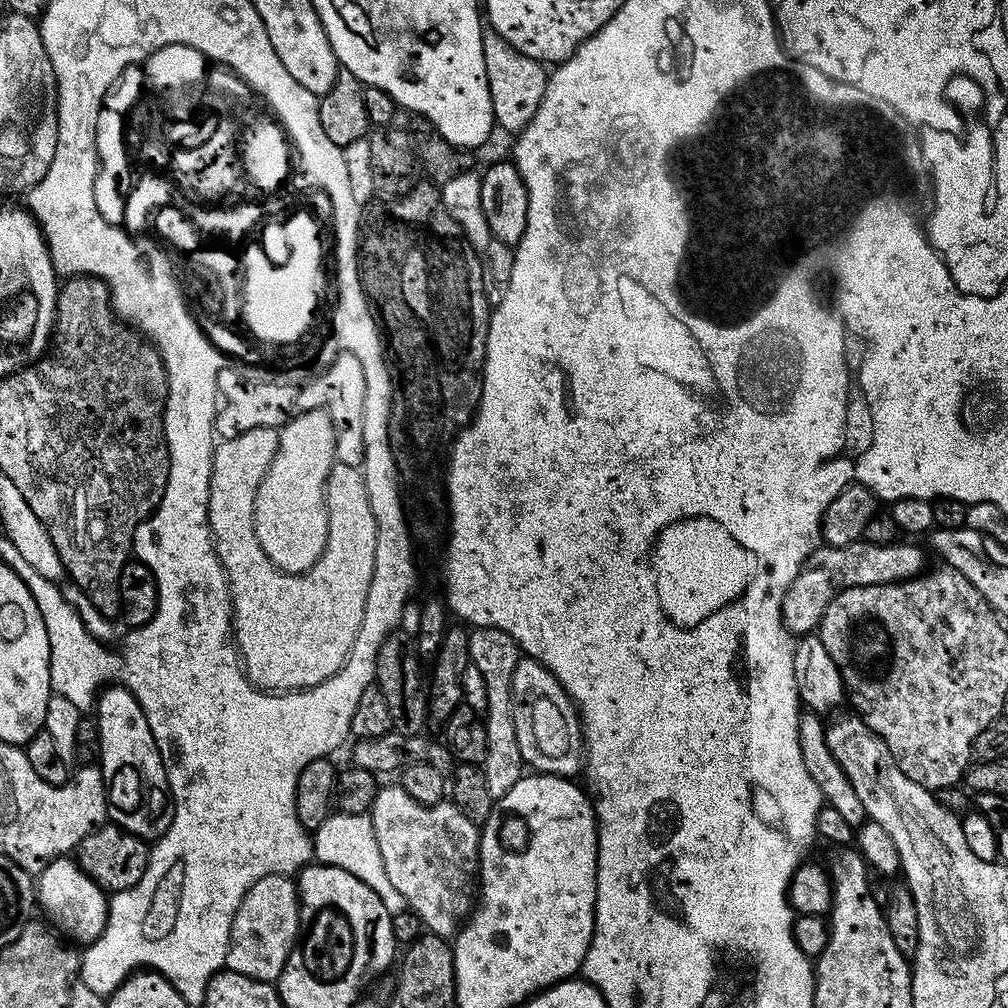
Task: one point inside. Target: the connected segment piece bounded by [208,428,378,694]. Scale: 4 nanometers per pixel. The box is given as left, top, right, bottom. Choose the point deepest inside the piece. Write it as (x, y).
(292, 632)

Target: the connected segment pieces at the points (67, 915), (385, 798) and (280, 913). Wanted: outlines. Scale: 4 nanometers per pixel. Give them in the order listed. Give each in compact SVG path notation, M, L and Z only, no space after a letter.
M60 857L49 861L36 880L36 900L43 910L52 918L51 923L55 929L67 939L72 938L73 943L87 946L99 938L108 920L108 898L104 890L86 874L71 857Z
M399 786L381 787L372 803L370 815L374 838L378 838L378 850L382 854L382 862L386 866L391 885L402 894L407 907L418 914L421 925L431 935L455 937L474 907L473 896L478 888L480 867L480 828L470 822L470 818L466 818L466 814L462 814L456 804L420 804Z
M288 874L264 876L250 886L250 890L242 898L242 902L234 914L234 922L230 926L228 953L224 959L227 971L246 974L246 978L251 980L279 981L282 970L288 961L288 956L296 947L301 935L300 894L297 881Z

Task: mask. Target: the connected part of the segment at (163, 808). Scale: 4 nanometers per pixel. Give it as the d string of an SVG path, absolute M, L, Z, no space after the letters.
M123 686L112 687L116 688L101 691L94 704L94 719L100 735L98 767L108 793L108 820L138 838L155 842L170 830L172 821L172 791L162 754L158 754L150 722L146 722L146 714L134 694Z

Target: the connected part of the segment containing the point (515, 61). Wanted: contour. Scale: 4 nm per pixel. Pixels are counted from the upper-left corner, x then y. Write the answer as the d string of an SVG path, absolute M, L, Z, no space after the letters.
M494 31L484 32L482 38L484 61L486 62L486 82L490 86L490 102L492 118L511 134L523 132L534 114L540 109L542 98L546 94L546 86L550 75L535 56L526 56L523 52L512 49L502 37Z

